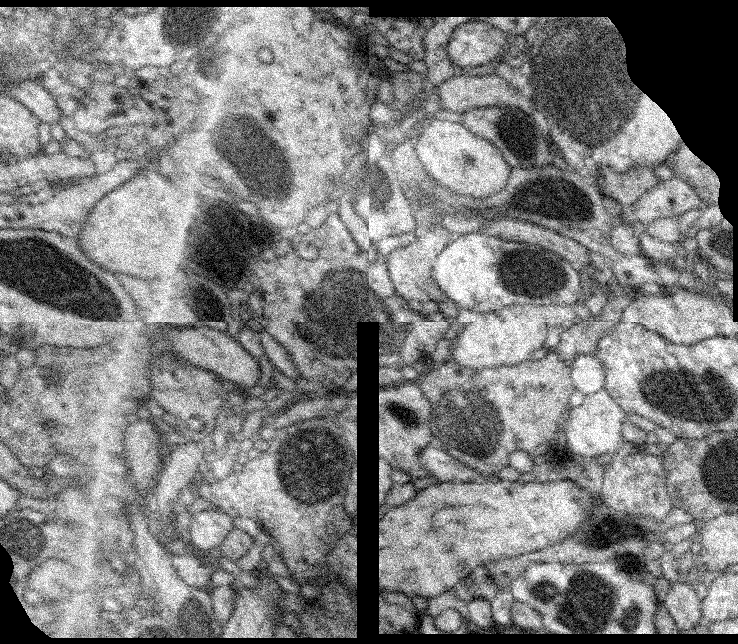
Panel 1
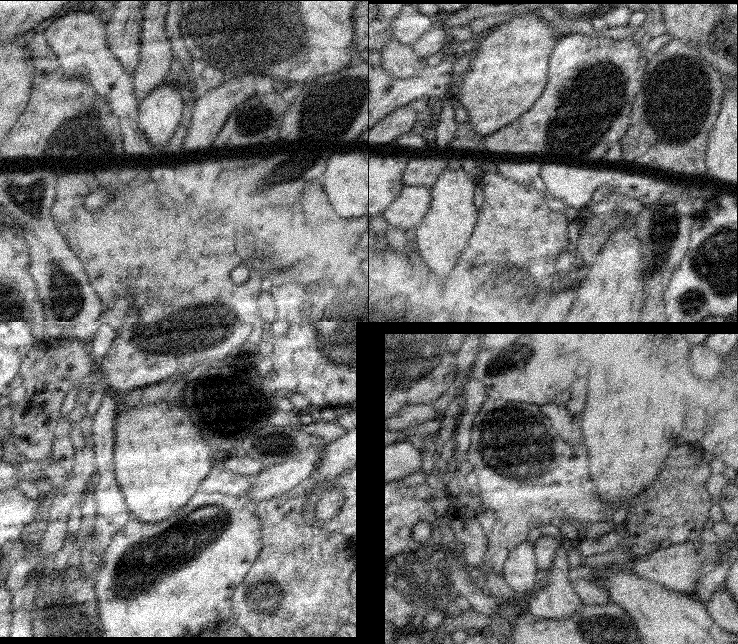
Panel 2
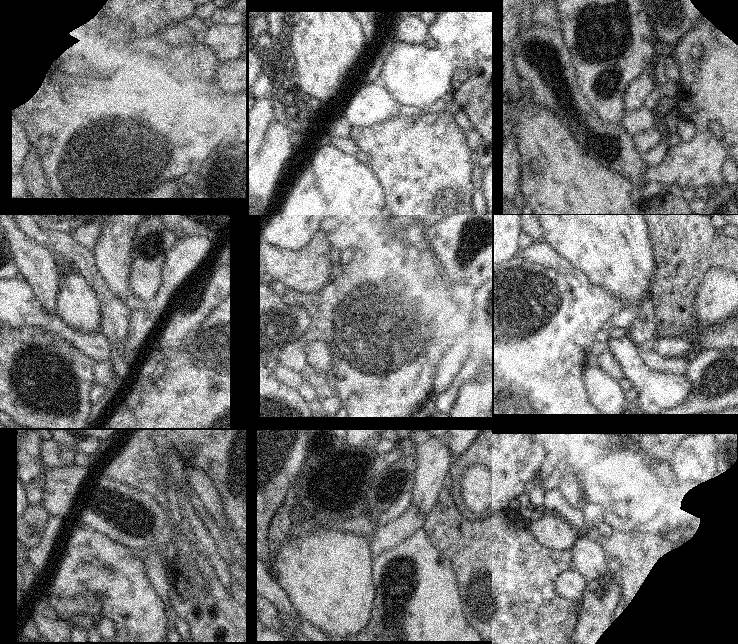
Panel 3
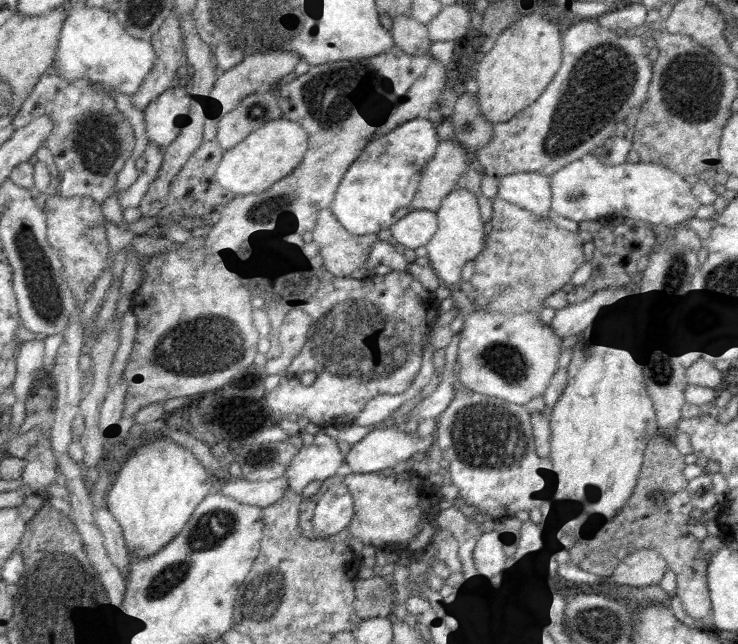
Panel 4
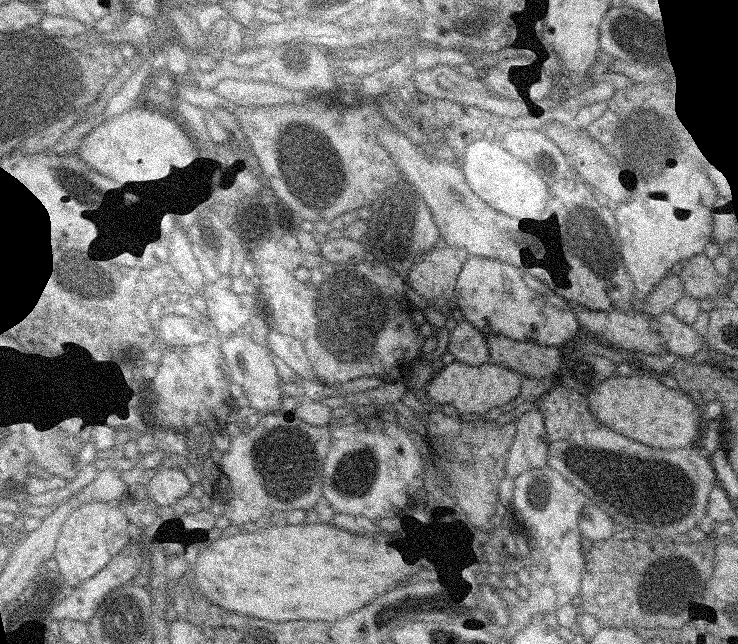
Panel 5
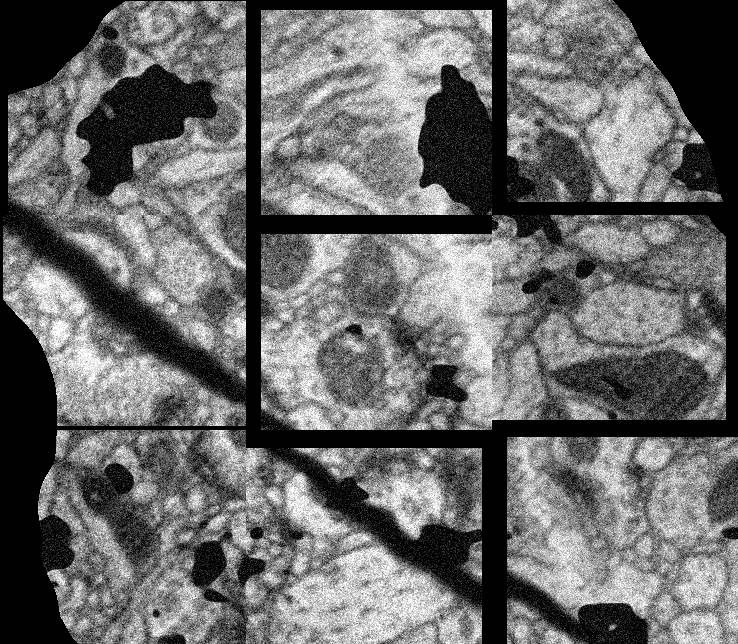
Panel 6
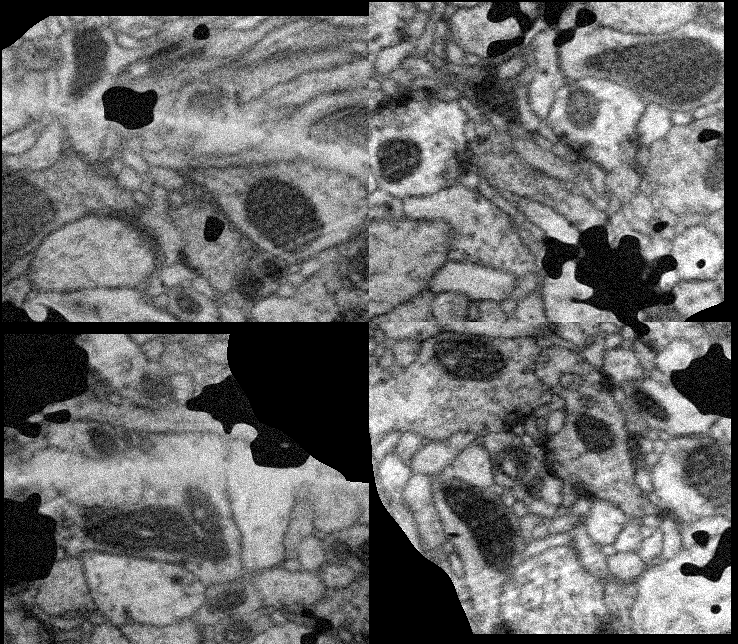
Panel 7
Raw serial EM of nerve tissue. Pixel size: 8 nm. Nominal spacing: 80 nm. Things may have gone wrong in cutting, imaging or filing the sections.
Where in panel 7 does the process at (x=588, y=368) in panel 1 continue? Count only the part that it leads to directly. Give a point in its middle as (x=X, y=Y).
(x=549, y=79)

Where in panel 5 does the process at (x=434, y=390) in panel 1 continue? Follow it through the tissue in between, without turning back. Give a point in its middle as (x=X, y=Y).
(x=468, y=459)

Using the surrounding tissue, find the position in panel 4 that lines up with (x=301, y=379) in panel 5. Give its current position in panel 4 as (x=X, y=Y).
(x=410, y=401)

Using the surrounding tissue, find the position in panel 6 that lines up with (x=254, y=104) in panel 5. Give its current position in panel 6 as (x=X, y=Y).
(x=189, y=184)

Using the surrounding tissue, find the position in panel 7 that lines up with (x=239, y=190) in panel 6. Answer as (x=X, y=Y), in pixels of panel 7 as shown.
(x=255, y=171)

